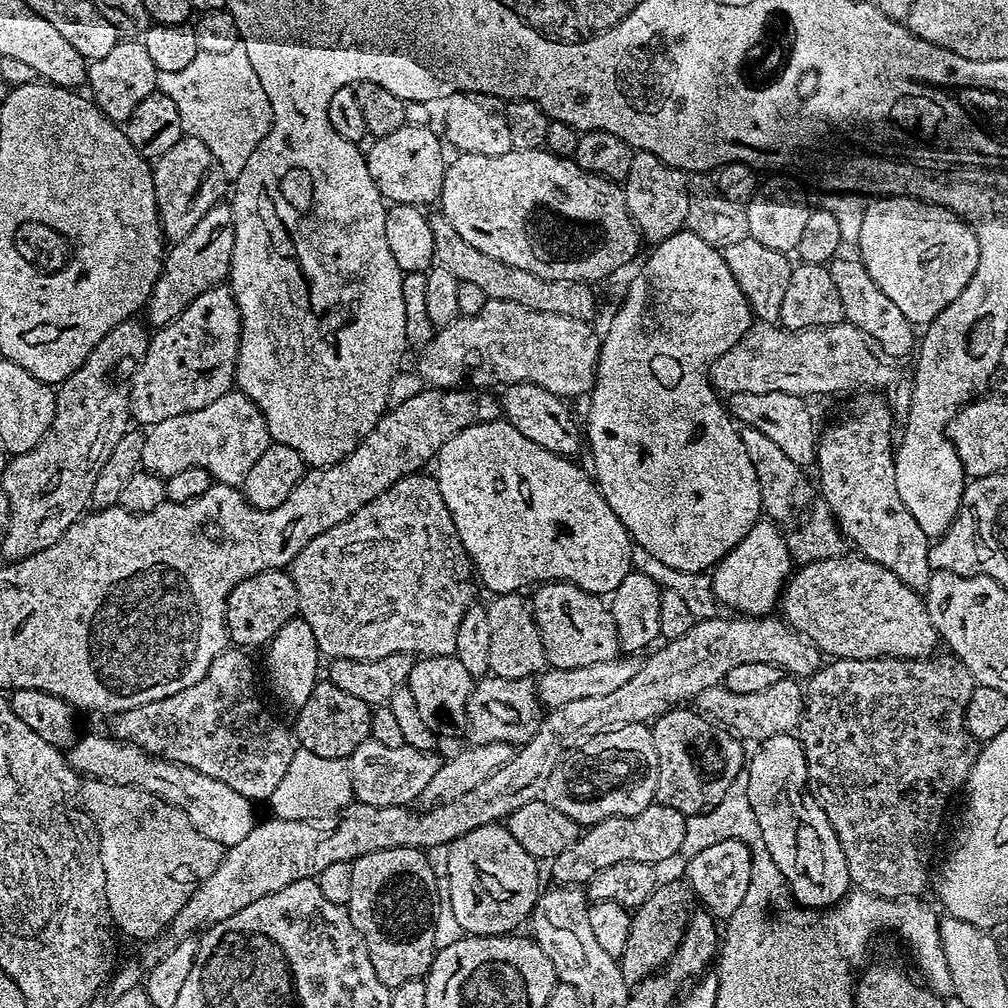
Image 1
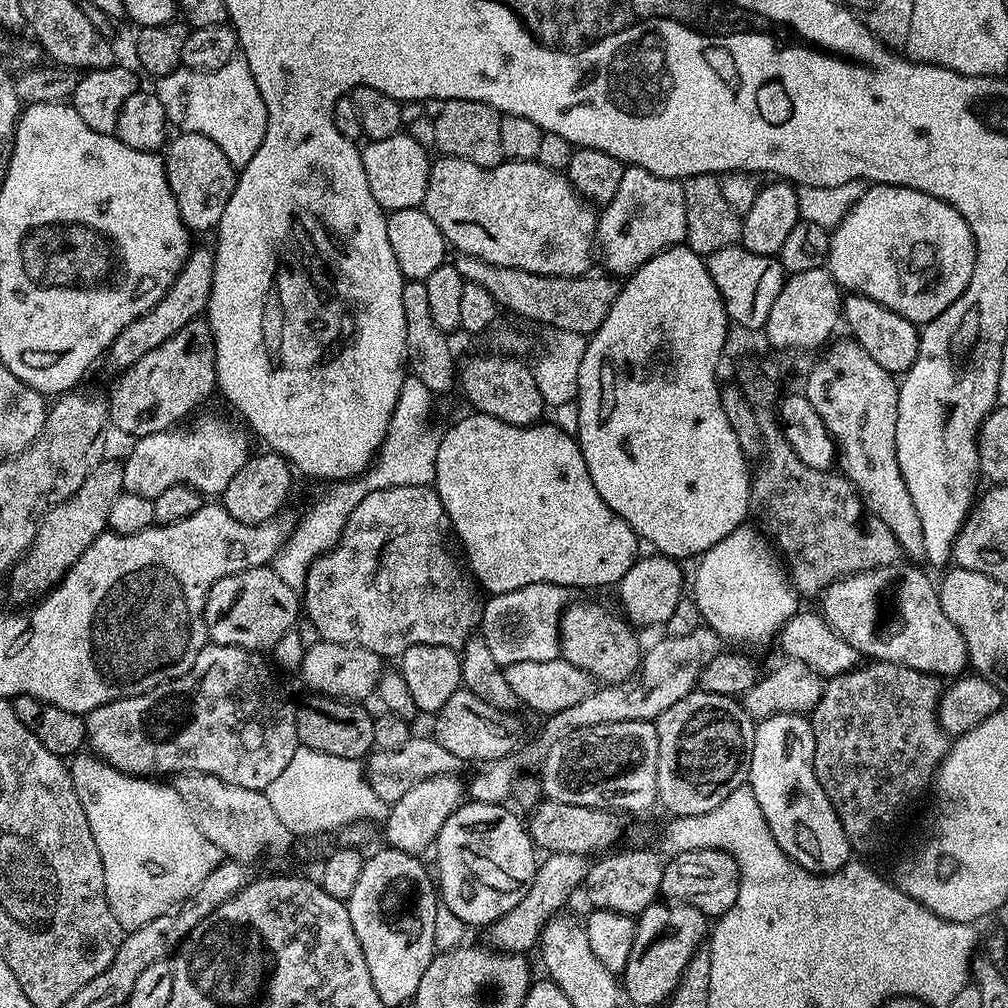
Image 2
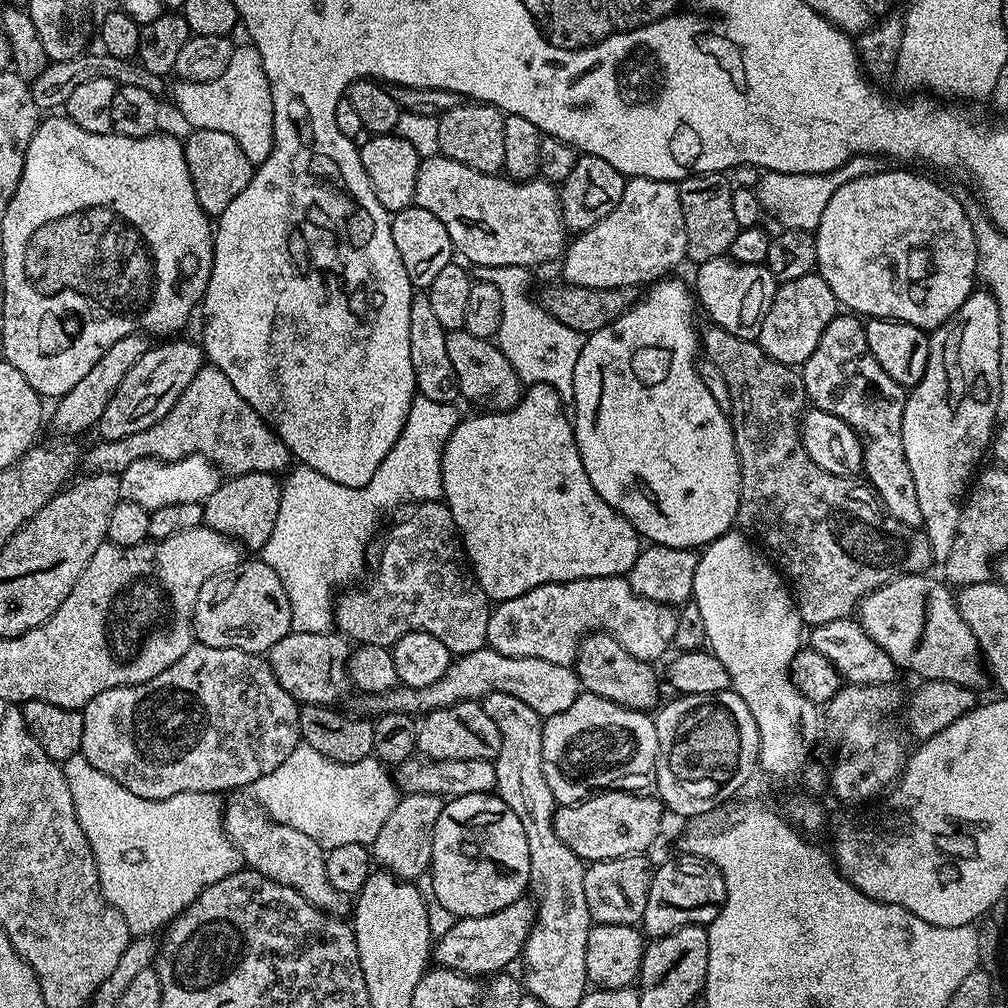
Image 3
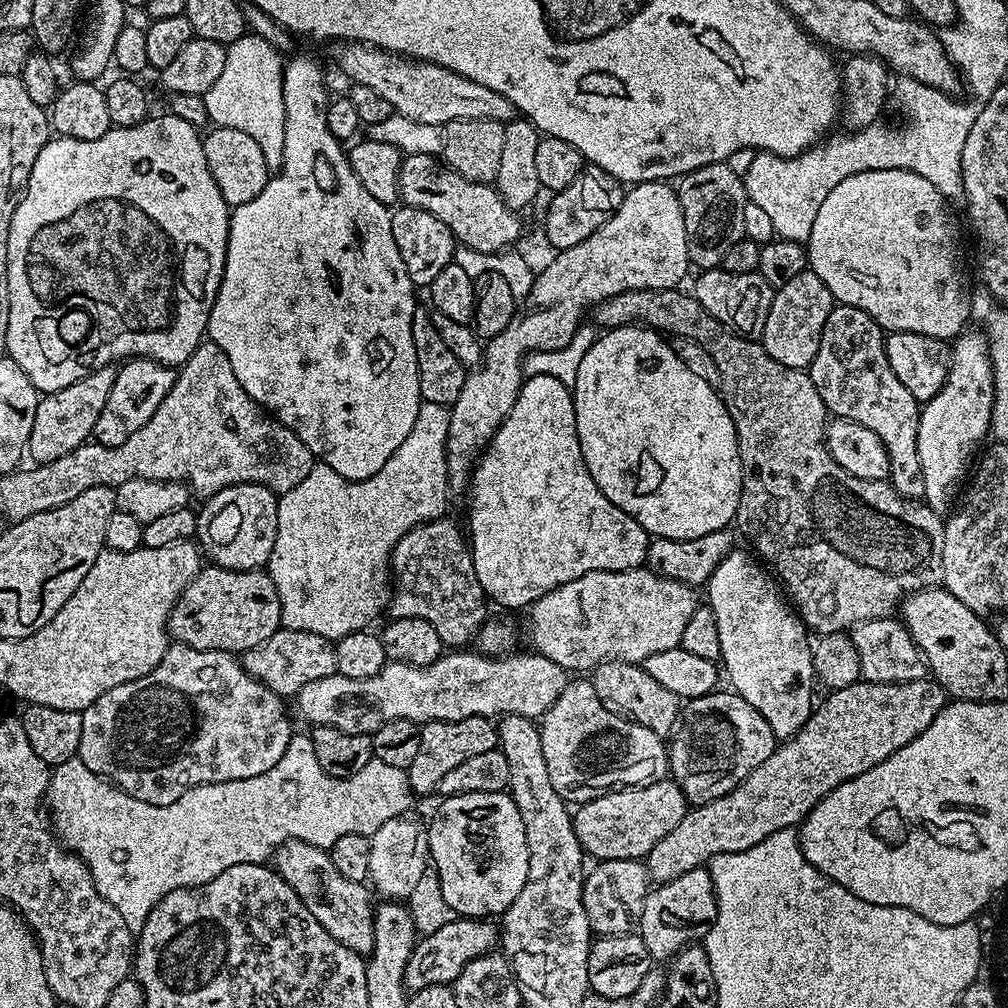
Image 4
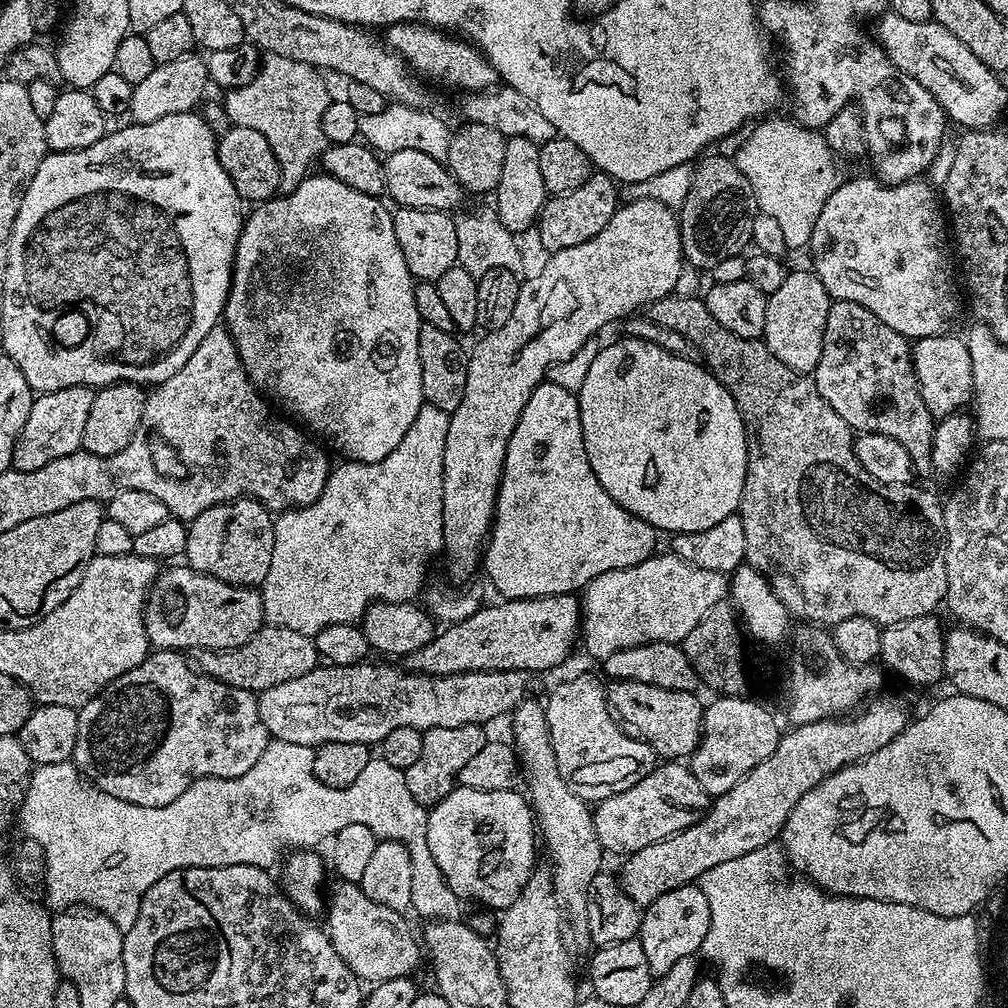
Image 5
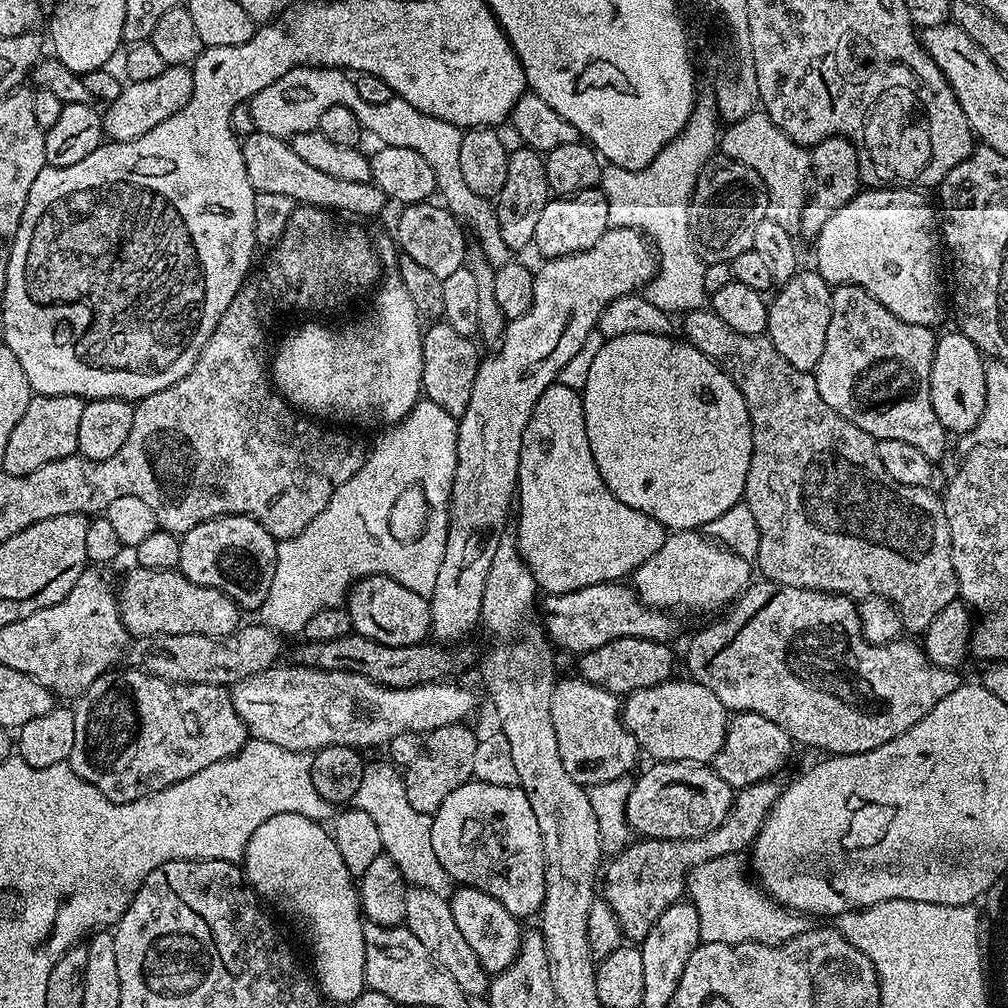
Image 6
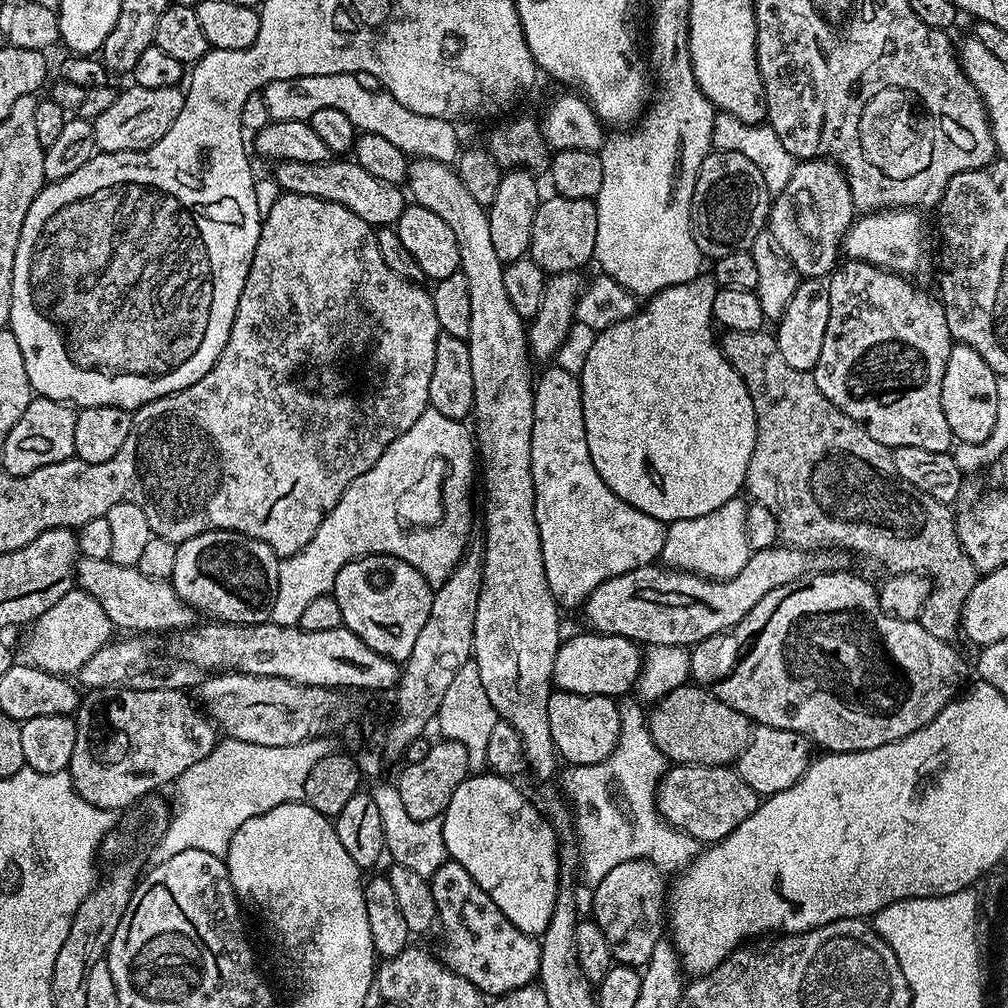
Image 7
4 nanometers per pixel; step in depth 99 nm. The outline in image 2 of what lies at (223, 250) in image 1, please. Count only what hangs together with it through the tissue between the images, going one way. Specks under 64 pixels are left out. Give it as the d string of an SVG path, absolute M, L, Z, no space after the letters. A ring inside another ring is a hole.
M193 247L192 253L186 258L178 278L170 287L168 292L161 298L154 307L146 314L142 314L118 338L113 342L110 349L112 364L117 368L117 373L127 372L138 358L146 358L150 350L155 350L157 346L162 346L166 338L174 338L182 326L186 326L191 320L197 319L207 309L210 290L212 289L212 271L214 270L214 252L211 247Z

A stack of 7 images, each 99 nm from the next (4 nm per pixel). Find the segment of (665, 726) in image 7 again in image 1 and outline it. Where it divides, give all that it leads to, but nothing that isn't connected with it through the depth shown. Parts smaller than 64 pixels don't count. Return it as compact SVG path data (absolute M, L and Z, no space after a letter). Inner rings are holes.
M563 582L545 583L540 590L536 608L534 604L534 619L544 647L544 659L551 667L590 666L594 662L615 660L621 655L612 609L599 600L601 597L597 593Z

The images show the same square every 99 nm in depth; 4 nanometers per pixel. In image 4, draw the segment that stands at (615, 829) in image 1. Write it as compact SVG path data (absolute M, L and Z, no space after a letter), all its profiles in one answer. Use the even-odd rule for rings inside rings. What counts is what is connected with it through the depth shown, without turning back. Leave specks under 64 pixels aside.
M457 918L446 922L442 930L417 939L404 971L404 986L409 993L426 990L428 986L451 985L462 970L479 956L489 955L498 944L498 928L484 918Z

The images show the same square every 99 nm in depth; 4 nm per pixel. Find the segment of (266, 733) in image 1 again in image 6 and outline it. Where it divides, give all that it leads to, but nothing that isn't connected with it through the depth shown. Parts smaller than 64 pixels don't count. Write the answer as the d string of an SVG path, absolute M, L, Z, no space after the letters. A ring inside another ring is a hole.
M109 670L103 676L98 677L75 701L74 750L70 750L70 758L67 761L72 765L74 774L78 774L78 778L94 785L107 800L112 800L115 804L125 804L131 800L142 800L144 797L152 795L153 792L161 792L163 788L169 788L171 784L177 784L179 780L190 778L190 774L198 774L198 770L206 770L206 766L214 766L214 762L222 762L226 758L238 754L238 750L242 750L245 740L249 739L248 730L245 728L242 718L238 718L238 712L234 710L232 694L227 687L219 688L209 684L171 684L145 672L116 671Z

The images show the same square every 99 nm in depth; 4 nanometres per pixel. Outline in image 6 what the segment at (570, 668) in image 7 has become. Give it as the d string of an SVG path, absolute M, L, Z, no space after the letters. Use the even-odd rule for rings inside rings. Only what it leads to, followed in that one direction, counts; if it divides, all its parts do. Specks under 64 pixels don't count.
M618 638L614 642L606 642L606 646L598 646L598 650L590 650L579 657L579 679L590 682L599 688L613 692L618 698L628 696L634 690L642 690L646 686L658 686L662 682L673 679L672 652L667 643L646 638Z

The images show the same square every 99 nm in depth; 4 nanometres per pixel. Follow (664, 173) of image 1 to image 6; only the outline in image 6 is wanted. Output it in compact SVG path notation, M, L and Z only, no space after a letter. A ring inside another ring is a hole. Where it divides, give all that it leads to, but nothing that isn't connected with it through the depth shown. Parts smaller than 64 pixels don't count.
M609 227L598 242L590 250L582 250L573 256L559 256L557 260L545 259L544 265L534 272L534 298L530 310L518 318L507 321L503 336L499 337L495 345L496 352L492 352L483 357L478 366L478 374L474 378L474 390L470 390L470 402L466 405L466 414L458 418L456 425L456 469L454 470L454 482L452 483L452 493L448 503L448 533L446 534L446 554L442 554L442 566L438 570L438 579L434 581L434 590L429 599L430 618L432 619L432 630L430 633L433 641L439 642L445 646L455 646L471 634L480 624L480 611L482 610L482 593L486 590L486 574L490 574L490 562L494 562L494 553L498 551L498 542L506 535L507 526L510 524L510 512L508 516L508 507L513 507L514 497L516 496L516 479L518 478L518 462L520 461L520 451L522 450L522 434L528 429L530 414L538 402L538 398L544 396L544 391L550 385L557 383L562 366L573 363L582 350L584 344L589 343L590 337L596 332L596 323L602 314L602 310L610 302L614 302L619 296L633 295L637 290L643 289L644 285L656 275L658 267L658 257L648 239L640 232L635 232L632 228L614 228Z

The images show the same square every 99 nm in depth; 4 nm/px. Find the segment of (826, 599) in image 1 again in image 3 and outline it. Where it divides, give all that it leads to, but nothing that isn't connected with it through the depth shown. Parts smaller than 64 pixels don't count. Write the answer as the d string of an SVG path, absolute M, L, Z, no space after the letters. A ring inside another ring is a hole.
M931 575L899 576L886 582L878 590L864 597L858 605L858 619L860 625L890 654L899 669L909 668L920 675L921 681L945 680L958 682L958 686L966 686L973 690L980 690L986 678L986 663L981 655L978 642L966 624L958 606L953 589L943 579L931 580Z

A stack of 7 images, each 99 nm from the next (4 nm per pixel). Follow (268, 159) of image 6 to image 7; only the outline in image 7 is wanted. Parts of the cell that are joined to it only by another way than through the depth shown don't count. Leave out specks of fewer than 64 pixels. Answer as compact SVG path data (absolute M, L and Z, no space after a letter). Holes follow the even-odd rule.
M329 158L326 162L317 164L281 160L275 168L274 179L284 192L338 202L338 206L346 206L346 210L358 214L358 218L373 226L394 226L406 207L406 192L401 185L374 178L374 174L362 170L362 166L352 158Z

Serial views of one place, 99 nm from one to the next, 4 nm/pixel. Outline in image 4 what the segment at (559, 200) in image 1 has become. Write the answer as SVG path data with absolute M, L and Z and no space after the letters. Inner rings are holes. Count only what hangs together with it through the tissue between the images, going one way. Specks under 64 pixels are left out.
M426 154L405 155L398 174L400 200L407 207L434 214L463 247L483 252L502 252L513 247L520 236L520 220L513 209L502 202L492 184L479 184L462 178L443 159Z

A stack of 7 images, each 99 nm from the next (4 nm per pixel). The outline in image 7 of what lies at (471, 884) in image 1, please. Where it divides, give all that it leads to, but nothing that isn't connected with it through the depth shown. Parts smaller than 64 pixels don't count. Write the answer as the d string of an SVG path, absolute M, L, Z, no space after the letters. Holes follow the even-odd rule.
M472 774L467 780L462 781L458 790L454 790L454 798L450 798L442 817L444 822L444 850L451 859L456 861L458 866L462 866L466 870L466 874L470 874L470 878L474 878L474 882L478 882L478 886L482 886L482 890L492 899L494 906L498 906L498 910L502 910L502 914L506 914L506 918L510 918L510 922L514 922L514 926L518 926L518 930L522 930L528 936L538 938L546 930L546 926L550 924L550 914L554 912L556 896L562 890L562 884L560 884L560 875L562 875L560 866L561 845L556 844L558 833L552 827L552 821L541 809L539 812L512 784L515 783L511 779L495 774Z

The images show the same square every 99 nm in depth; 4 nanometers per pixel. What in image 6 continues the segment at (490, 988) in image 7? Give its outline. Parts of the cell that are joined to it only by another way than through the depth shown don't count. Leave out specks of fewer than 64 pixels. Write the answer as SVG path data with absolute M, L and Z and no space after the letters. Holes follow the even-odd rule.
M457 887L451 893L450 903L454 922L458 922L458 930L462 930L466 946L478 954L478 962L485 971L495 974L509 968L520 949L522 927L520 928L521 921L518 917L510 914L510 910L506 910L498 898L490 898L490 894L477 888Z

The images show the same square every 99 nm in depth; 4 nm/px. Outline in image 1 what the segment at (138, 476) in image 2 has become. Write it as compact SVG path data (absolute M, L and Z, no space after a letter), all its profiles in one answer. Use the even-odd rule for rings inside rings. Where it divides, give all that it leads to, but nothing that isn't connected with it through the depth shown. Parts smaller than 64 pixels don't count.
M238 390L228 392L222 398L218 398L218 402L210 402L210 406L204 406L202 410L178 414L178 418L166 418L166 422L151 425L143 433L143 437L140 458L140 468L143 471L153 476L167 478L182 470L198 468L201 472L207 472L215 483L233 486L243 485L250 466L254 466L254 462L262 458L270 443L268 428L265 427L260 412Z

